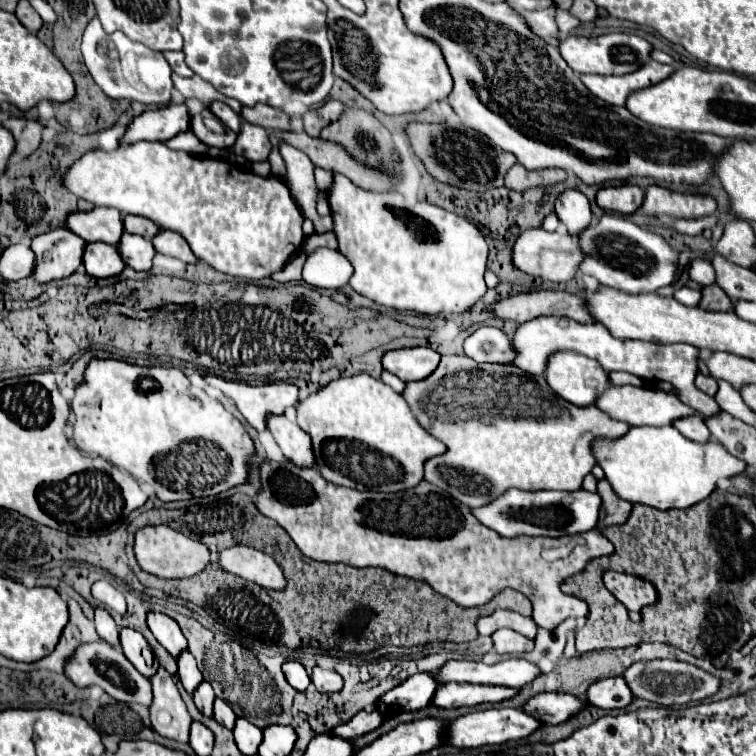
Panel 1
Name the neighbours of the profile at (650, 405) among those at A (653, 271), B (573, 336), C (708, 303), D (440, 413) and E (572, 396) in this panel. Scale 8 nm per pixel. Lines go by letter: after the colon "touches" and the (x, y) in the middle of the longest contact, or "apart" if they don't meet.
A: apart
B: touches (685, 403)
C: apart
D: touches (611, 416)
E: touches (601, 393)

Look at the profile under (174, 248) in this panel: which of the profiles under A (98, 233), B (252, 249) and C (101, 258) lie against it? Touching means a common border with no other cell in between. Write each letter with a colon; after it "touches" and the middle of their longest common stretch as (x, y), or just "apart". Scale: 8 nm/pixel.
A: apart
B: touches (185, 240)
C: apart

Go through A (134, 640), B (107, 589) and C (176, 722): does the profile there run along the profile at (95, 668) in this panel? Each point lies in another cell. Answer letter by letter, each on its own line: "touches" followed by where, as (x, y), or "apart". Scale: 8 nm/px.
A: touches (133, 664)
B: apart
C: touches (152, 692)

